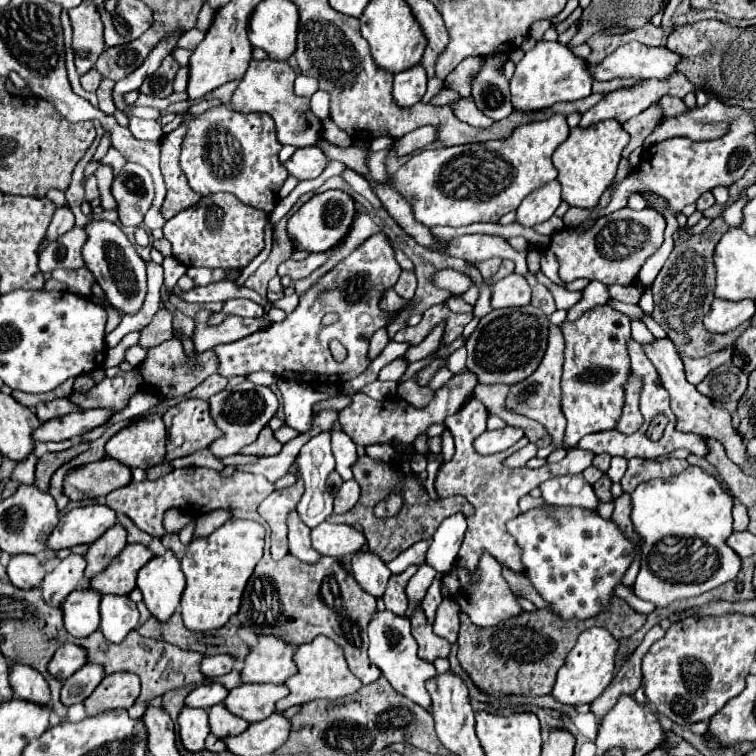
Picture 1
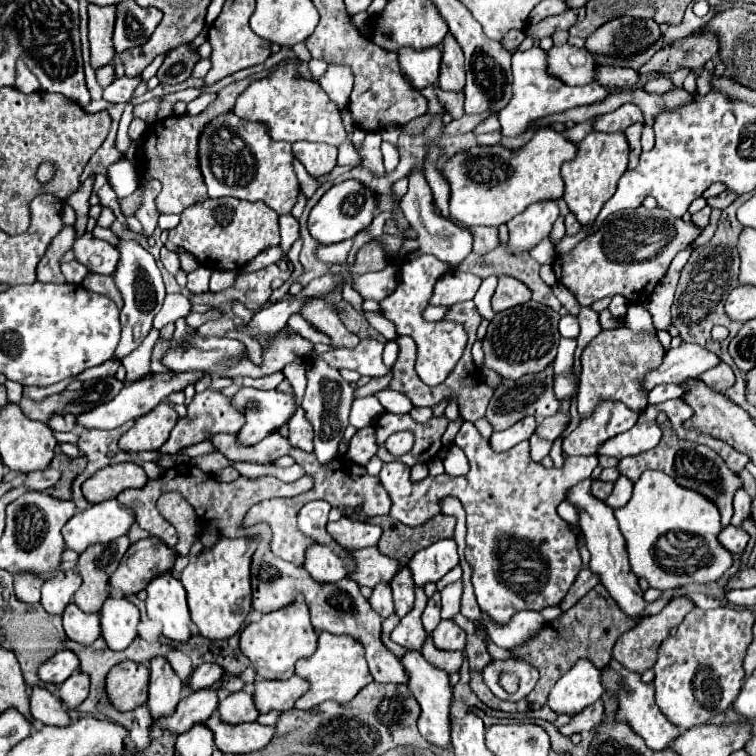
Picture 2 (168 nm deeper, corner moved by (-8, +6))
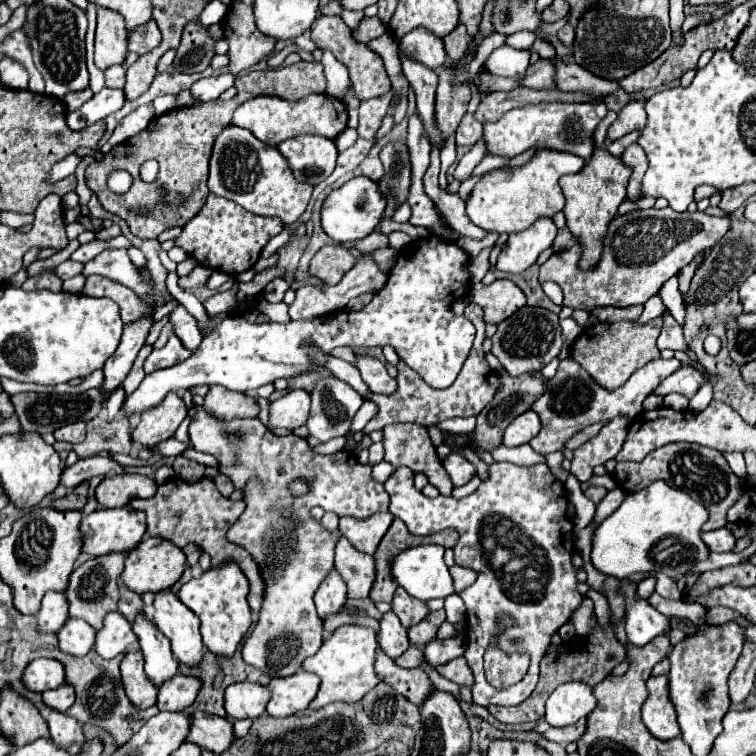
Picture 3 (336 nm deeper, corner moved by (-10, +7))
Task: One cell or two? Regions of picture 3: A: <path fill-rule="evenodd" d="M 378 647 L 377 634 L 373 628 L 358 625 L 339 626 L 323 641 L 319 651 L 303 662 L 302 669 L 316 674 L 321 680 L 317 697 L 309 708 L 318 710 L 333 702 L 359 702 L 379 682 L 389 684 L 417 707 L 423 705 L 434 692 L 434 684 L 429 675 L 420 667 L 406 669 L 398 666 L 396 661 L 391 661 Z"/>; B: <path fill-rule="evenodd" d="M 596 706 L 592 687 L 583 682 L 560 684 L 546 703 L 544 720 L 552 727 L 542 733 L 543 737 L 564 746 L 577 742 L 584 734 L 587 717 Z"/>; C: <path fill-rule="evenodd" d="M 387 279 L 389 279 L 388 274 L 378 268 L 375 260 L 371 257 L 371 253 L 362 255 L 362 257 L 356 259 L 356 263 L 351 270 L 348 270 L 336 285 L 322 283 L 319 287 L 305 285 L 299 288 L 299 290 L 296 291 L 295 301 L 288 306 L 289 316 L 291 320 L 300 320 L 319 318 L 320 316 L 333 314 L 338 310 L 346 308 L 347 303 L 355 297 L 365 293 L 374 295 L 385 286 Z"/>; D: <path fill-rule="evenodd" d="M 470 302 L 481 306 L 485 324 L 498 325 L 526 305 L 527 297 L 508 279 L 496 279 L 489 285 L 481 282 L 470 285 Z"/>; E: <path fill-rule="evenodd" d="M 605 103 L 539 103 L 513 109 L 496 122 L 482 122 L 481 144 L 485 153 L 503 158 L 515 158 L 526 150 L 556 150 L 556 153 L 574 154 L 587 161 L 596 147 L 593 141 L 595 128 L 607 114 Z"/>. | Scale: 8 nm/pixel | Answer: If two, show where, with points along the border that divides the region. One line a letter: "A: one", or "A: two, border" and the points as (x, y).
A: two, border (377, 648), (375, 650), (374, 670), (381, 681)
B: two, border (586, 717), (581, 717), (571, 725), (551, 727)
C: one
D: one
E: one

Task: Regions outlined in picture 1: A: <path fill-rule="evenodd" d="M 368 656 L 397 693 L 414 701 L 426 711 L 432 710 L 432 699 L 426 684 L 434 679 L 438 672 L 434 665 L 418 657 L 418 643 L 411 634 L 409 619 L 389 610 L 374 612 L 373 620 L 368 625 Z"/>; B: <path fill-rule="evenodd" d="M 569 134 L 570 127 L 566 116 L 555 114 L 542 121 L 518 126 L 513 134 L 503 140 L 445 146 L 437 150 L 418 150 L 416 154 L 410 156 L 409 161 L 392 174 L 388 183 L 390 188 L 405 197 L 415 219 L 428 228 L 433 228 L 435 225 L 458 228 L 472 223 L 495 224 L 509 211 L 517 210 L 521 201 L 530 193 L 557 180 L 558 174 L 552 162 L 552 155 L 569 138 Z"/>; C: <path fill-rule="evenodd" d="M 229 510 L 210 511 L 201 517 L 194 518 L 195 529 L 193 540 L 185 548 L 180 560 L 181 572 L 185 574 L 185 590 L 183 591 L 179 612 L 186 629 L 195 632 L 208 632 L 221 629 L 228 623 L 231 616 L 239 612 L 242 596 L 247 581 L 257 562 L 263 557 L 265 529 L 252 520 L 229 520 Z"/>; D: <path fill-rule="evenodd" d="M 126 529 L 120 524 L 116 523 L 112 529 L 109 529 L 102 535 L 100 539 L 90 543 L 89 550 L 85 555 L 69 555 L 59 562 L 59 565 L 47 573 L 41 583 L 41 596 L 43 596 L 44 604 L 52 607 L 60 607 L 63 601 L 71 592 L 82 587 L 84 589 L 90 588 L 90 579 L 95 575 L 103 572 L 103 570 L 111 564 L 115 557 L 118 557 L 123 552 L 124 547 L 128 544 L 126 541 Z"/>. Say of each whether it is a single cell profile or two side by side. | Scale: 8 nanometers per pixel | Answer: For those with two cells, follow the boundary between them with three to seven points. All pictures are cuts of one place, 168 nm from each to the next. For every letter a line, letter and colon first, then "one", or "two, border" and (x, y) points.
A: one
B: one
C: two, border (228, 520), (208, 534), (194, 538)
D: two, border (84, 555), (85, 566), (81, 586)

